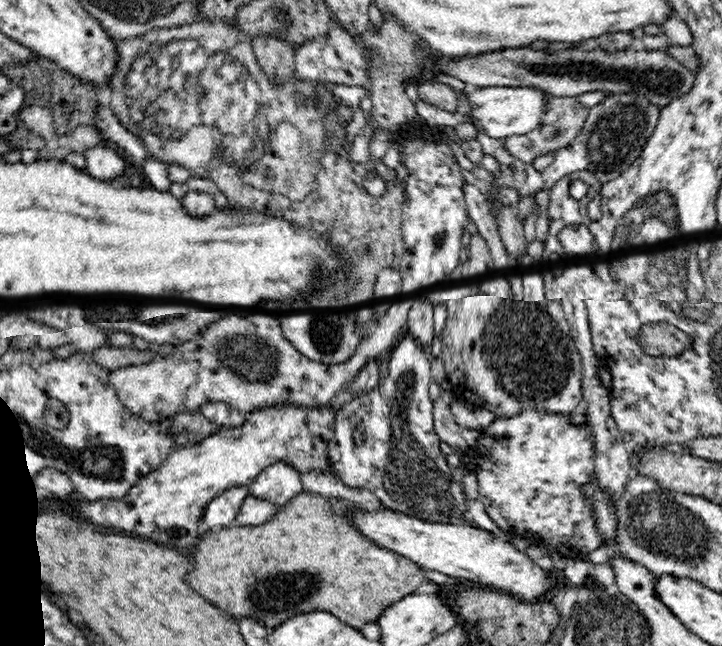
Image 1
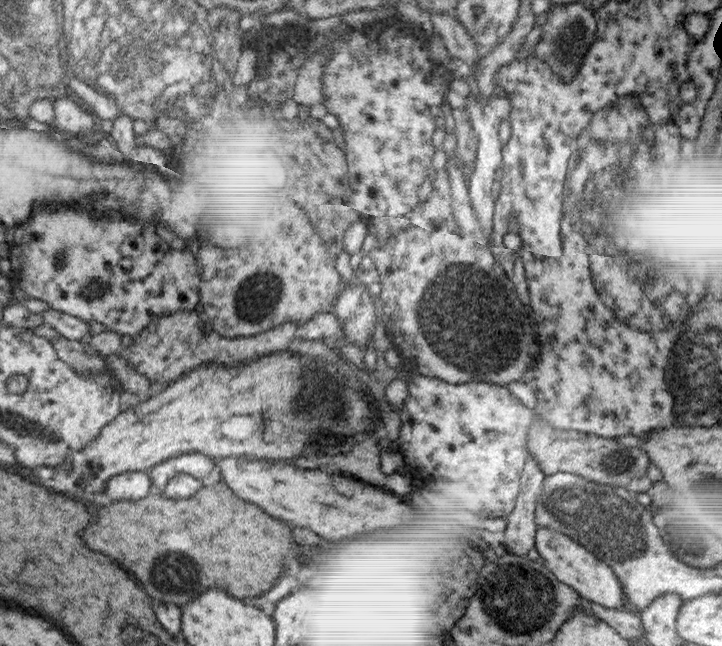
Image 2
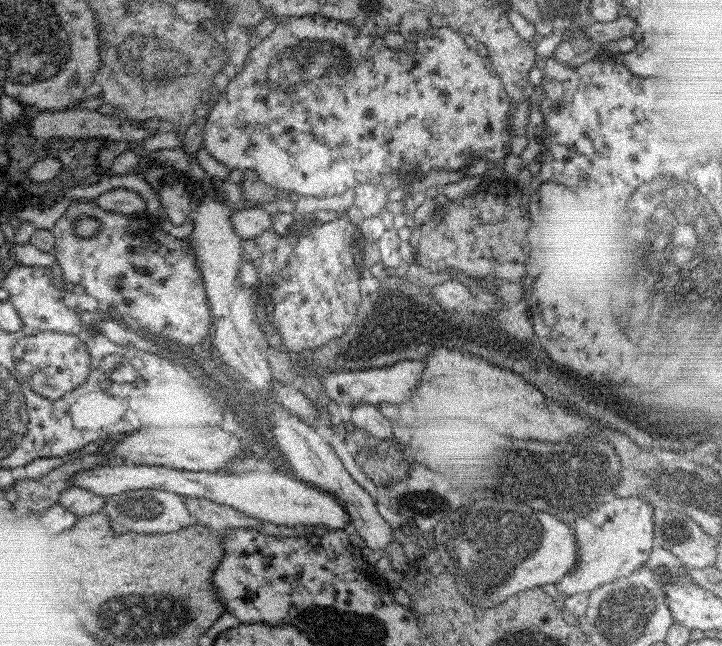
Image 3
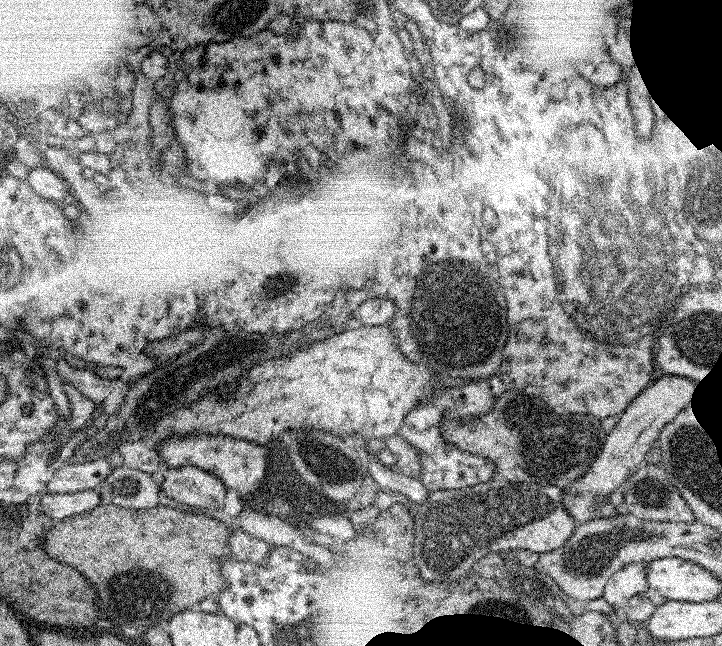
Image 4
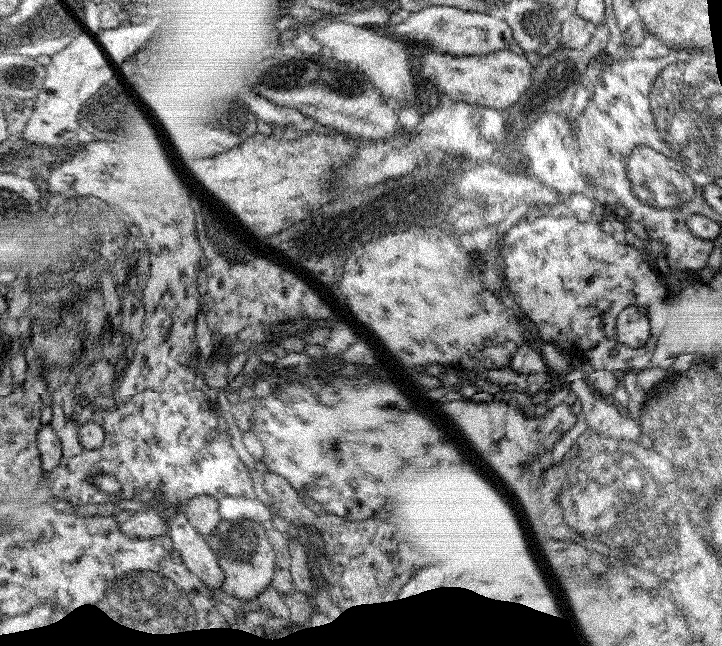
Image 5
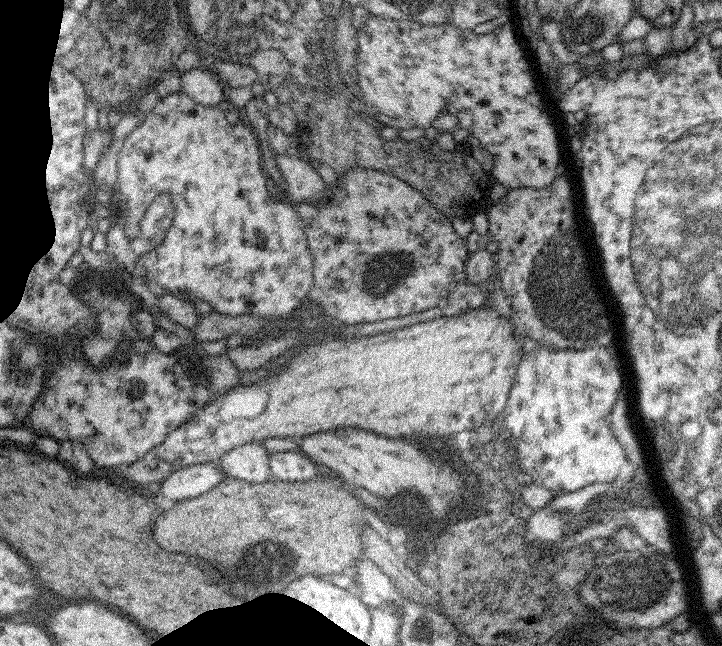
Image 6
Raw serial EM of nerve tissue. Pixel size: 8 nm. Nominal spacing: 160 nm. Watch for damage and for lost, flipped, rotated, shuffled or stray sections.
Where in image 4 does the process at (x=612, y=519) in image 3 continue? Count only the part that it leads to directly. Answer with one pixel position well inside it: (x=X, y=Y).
(x=628, y=443)

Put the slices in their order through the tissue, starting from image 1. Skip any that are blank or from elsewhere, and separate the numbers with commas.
1, 2, 6, 4, 5, 3

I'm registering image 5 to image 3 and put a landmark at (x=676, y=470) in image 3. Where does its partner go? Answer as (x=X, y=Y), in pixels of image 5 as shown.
(x=38, y=122)

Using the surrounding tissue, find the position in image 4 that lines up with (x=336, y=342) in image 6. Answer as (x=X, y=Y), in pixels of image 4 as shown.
(x=228, y=362)

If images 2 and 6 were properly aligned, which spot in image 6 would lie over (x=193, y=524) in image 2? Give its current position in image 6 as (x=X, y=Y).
(x=298, y=504)

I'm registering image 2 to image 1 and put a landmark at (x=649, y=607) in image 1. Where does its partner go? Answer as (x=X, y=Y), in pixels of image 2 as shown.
(x=556, y=577)

